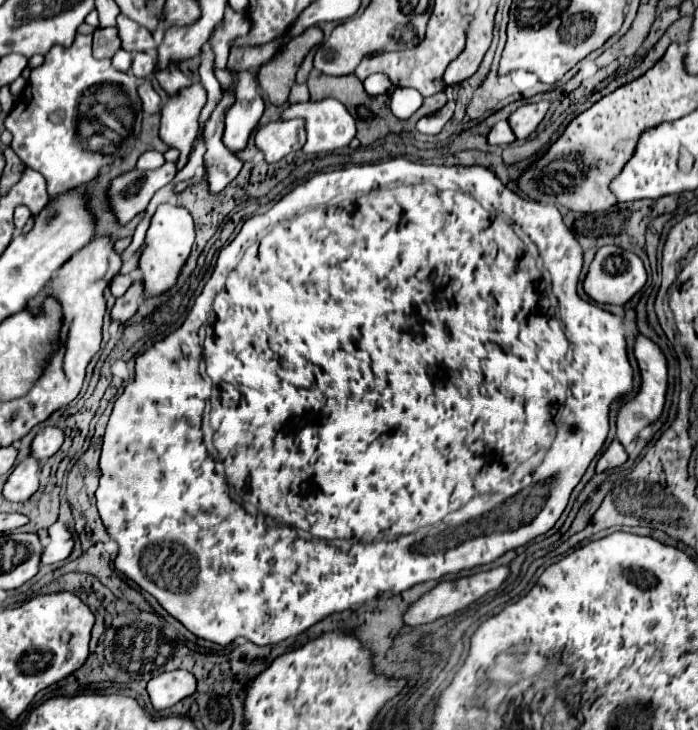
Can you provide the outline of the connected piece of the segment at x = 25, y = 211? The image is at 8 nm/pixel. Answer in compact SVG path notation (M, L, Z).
M17 206L17 208L15 208L15 230L17 230L17 232L21 232L29 218L31 218L29 208L27 208L27 206Z

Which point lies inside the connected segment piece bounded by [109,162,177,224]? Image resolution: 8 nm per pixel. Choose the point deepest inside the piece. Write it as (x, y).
(140, 186)

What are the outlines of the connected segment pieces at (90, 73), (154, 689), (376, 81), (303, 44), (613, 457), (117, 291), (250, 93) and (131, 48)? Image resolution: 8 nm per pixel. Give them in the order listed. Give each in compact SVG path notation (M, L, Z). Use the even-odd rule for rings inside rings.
M77 34L75 42L69 48L53 46L45 56L45 62L31 70L29 84L25 86L19 102L5 118L5 130L13 134L11 148L15 150L15 154L21 158L23 164L31 166L33 170L45 176L49 196L57 196L65 190L77 188L93 180L103 166L109 166L111 162L115 162L115 158L125 158L133 150L141 134L143 108L141 108L141 98L137 94L137 78L129 72L115 70L111 62L97 62L93 58L92 43L92 34ZM85 120L87 124L105 124L103 132L99 132L97 128L93 128L95 132L91 128L89 130L85 128L85 132L89 132L85 134L81 130ZM95 136L101 140L101 144L91 148L91 140Z
M187 670L163 672L149 680L147 692L155 710L165 710L195 692L195 678Z
M373 74L373 76L369 76L363 82L363 86L365 86L365 90L369 94L381 94L381 92L389 92L391 90L391 82L389 82L389 78L385 74Z
M319 26L307 28L303 34L291 38L283 48L279 48L273 58L261 64L257 72L259 88L267 94L269 102L275 106L283 106L289 96L289 88L295 84L295 72L303 62L305 54L323 40L323 32Z
M613 440L611 446L603 452L603 456L599 458L597 462L597 472L605 472L605 470L611 470L611 468L617 468L621 464L627 462L627 452L625 448L621 446L619 440Z
M117 274L115 278L113 278L113 282L111 282L111 294L115 296L115 298L119 298L119 296L123 296L125 292L127 292L127 288L131 286L131 276L123 276L123 274Z
M217 70L217 80L219 84L225 86L235 86L235 104L227 110L225 116L225 132L223 132L223 144L231 152L241 152L247 146L247 140L251 132L257 128L259 118L263 114L263 98L257 94L257 82L253 80L251 72L241 72L235 76L227 70Z
M125 14L117 16L117 30L121 36L123 48L127 52L147 52L147 50L153 50L157 46L151 32L147 28L139 26L137 22L133 22L131 18L127 18Z

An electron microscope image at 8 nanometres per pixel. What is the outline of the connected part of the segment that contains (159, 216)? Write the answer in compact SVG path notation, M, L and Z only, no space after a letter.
M161 204L151 218L145 244L139 256L139 268L143 272L143 298L161 296L177 284L177 278L191 254L195 242L195 224L187 208L175 204Z

